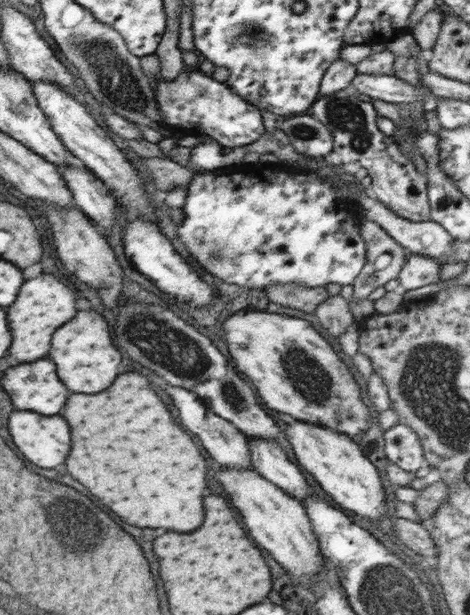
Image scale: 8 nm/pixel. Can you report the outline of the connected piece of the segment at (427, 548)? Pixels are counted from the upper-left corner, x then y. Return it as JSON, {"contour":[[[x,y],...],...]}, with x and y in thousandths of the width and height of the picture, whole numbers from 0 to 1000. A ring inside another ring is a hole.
{"contour":[[[836,842],[832,857],[849,880],[887,899],[913,899],[917,904],[934,906],[930,885],[913,868],[911,852],[894,852],[857,842]]]}

